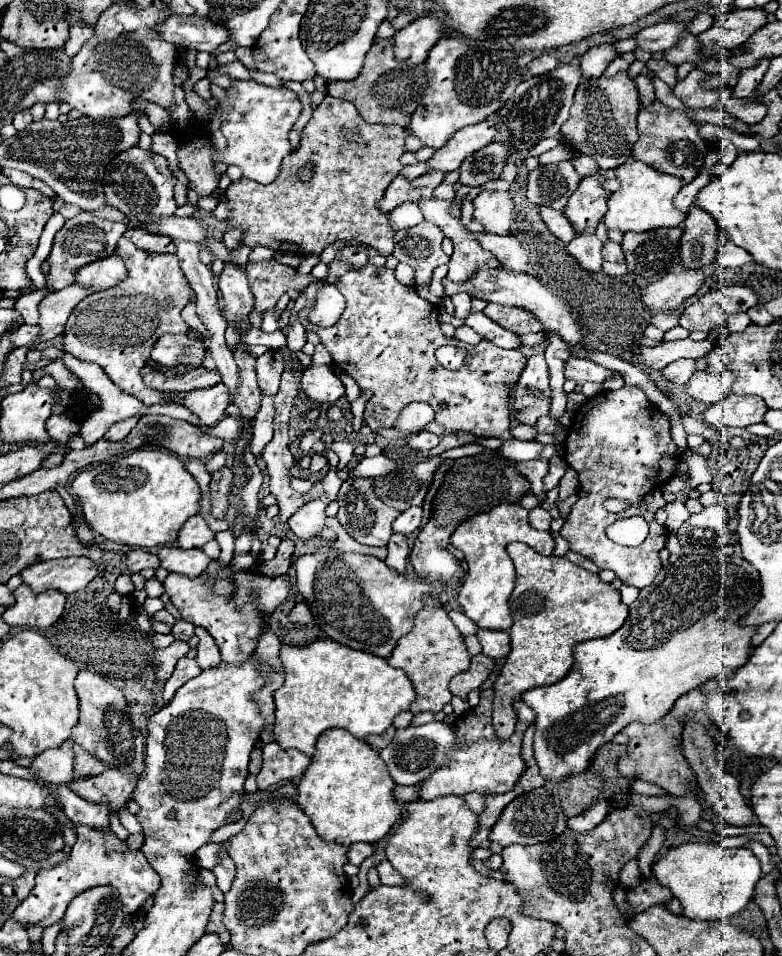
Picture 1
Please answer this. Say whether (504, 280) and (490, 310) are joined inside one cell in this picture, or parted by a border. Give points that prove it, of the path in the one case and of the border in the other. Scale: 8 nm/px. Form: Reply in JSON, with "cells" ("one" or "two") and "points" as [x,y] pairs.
{"cells":"two","points":[[488,303],[526,310],[532,317],[537,318],[541,322],[544,329]]}

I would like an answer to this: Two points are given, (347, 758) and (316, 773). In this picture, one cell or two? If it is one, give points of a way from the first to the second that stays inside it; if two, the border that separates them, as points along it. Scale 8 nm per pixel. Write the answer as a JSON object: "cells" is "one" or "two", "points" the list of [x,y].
{"cells":"one","points":[[333,767]]}

